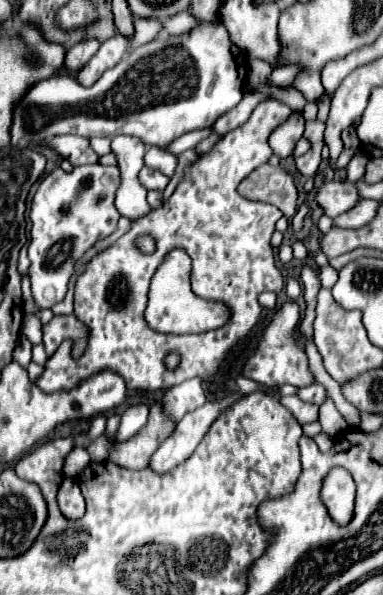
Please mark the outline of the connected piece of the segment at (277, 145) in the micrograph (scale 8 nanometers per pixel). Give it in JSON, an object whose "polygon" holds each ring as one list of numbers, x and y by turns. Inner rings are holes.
{"polygon":[[293,112,291,117,281,123,279,127,275,127,269,135,269,147,273,149,273,153,281,159,289,157,291,151,295,149,295,143,303,137,305,120,299,112]]}

